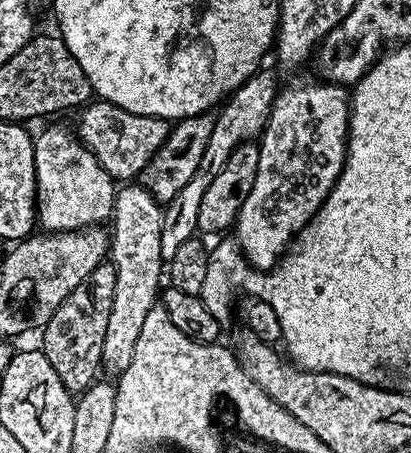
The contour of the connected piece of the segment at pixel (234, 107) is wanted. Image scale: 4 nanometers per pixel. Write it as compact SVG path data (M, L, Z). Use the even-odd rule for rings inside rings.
M267 69L256 70L252 78L240 84L222 103L221 109L214 115L215 122L210 123L209 144L205 144L205 153L201 155L201 164L197 164L197 172L193 172L189 184L185 184L185 188L181 188L181 192L177 192L177 196L173 196L173 200L166 203L161 228L161 256L164 260L170 260L185 240L196 237L197 211L201 199L209 189L209 183L217 176L217 172L225 168L225 160L233 156L233 152L241 143L255 142L267 126L267 120L271 116L271 105L275 103L281 89L278 76Z

